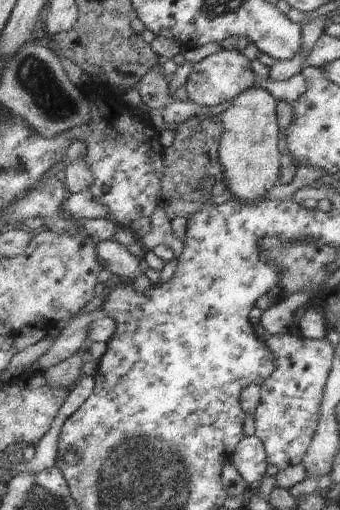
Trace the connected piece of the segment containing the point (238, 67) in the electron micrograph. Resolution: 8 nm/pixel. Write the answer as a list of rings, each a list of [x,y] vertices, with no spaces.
[[[223,50],[216,54],[211,54],[205,59],[194,64],[191,74],[184,86],[186,87],[187,98],[200,105],[219,105],[223,101],[231,101],[249,88],[253,88],[257,81],[252,63],[247,61],[247,57],[242,51]]]

